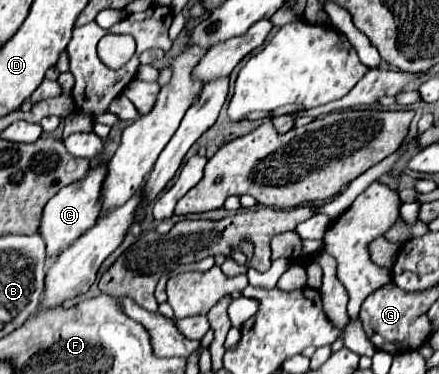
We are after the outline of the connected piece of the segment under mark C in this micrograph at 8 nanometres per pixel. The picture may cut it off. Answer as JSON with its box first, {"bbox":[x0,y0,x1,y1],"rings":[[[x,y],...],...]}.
{"bbox":[39,166,105,258],"rings":[[[105,166],[91,168],[91,174],[87,178],[73,182],[71,186],[61,188],[43,208],[43,216],[39,222],[39,234],[49,246],[49,258],[59,256],[63,250],[67,250],[79,236],[83,236],[97,220],[99,216],[99,190],[103,182]]]}

